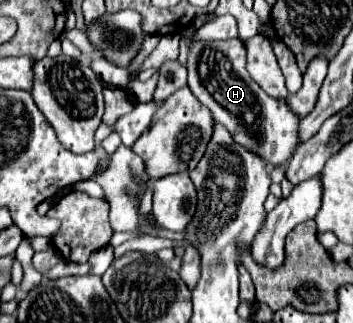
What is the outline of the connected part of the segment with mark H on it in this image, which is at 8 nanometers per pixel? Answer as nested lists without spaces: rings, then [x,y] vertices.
[[[238,39],[228,41],[194,41],[188,53],[188,87],[196,99],[212,109],[218,119],[234,137],[236,143],[246,145],[260,153],[270,165],[280,165],[292,157],[298,137],[298,117],[288,111],[286,101],[268,97],[246,71],[246,47]]]

